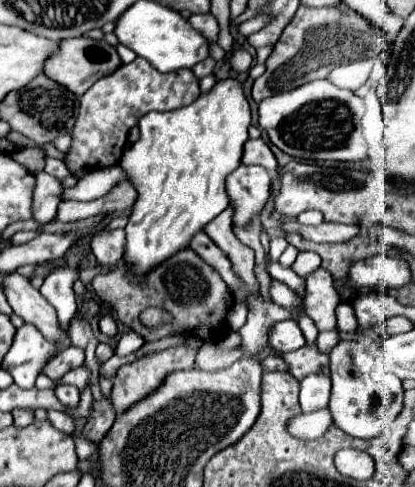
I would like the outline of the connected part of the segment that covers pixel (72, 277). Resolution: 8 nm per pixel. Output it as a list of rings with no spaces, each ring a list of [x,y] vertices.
[[[63,266],[63,268],[53,268],[41,286],[43,298],[55,308],[59,328],[65,332],[69,330],[69,324],[73,316],[77,314],[77,304],[75,304],[75,292],[73,292],[73,282],[79,278],[75,268]]]

